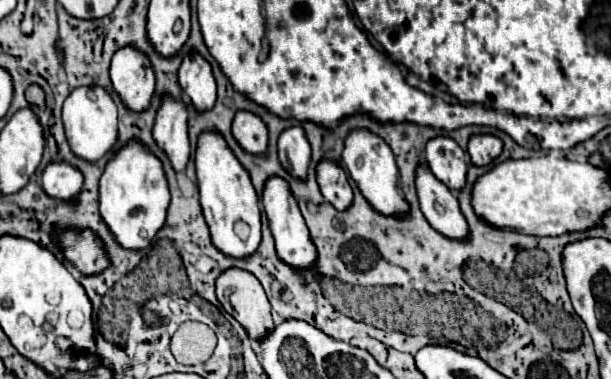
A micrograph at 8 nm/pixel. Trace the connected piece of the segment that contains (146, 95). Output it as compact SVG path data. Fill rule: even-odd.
M122 47L112 57L110 79L114 91L130 111L146 111L154 95L154 71L146 55L134 47Z

